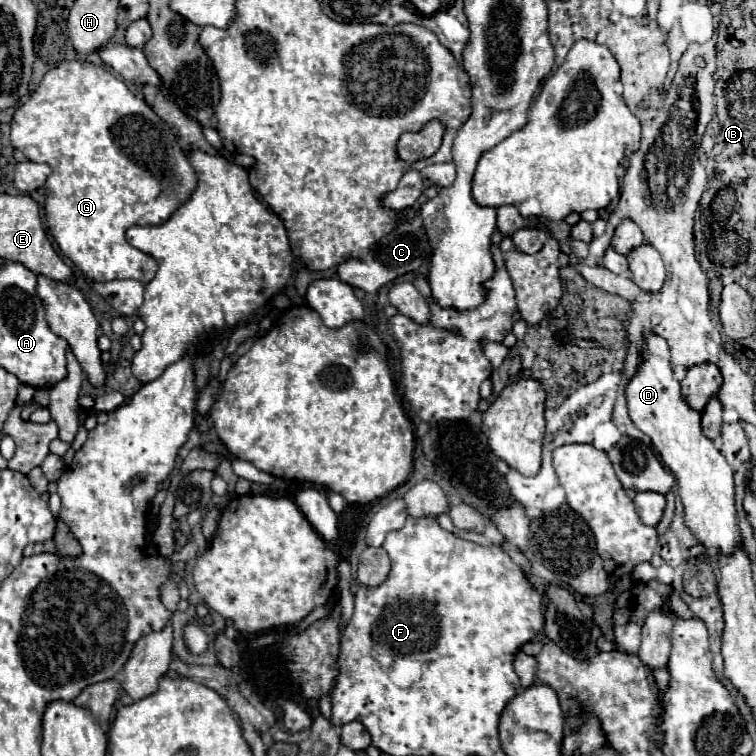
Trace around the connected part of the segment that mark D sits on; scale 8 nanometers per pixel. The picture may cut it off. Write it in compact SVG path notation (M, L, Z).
M651 331L643 333L643 339L645 339L645 347L643 347L643 353L641 353L641 363L637 367L637 373L633 375L633 379L625 387L625 399L627 399L629 417L631 417L633 425L639 431L643 431L645 435L651 437L651 441L653 441L657 453L661 455L663 463L675 475L677 491L679 491L679 497L681 497L683 509L685 509L685 523L687 523L687 527L695 533L695 537L699 539L701 545L705 545L707 549L713 549L711 555L731 553L735 549L735 545L739 543L739 539L741 539L739 527L737 527L735 505L733 505L733 471L731 471L729 463L725 461L725 457L721 455L721 451L715 449L713 441L707 439L701 433L701 413L693 411L687 405L687 401L681 397L679 381L673 375L671 353L669 353L667 341L661 335L651 333Z

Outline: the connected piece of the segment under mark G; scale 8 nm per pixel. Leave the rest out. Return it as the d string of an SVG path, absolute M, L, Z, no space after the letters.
M63 61L61 65L57 65L55 69L45 73L39 87L15 111L13 121L11 121L11 145L15 149L23 151L29 161L43 161L43 163L49 163L49 167L51 167L51 175L49 175L49 179L45 183L45 189L47 189L47 195L45 195L45 221L47 221L49 231L55 237L55 241L57 241L57 245L59 245L59 249L61 249L61 253L65 257L69 257L93 281L137 279L143 285L147 285L153 279L153 275L157 273L157 261L151 255L131 247L127 243L127 239L125 239L125 231L131 225L159 225L165 219L169 219L169 215L189 199L191 191L195 189L197 179L195 179L193 167L187 163L187 157L185 157L183 149L177 145L177 139L171 133L171 129L167 127L167 123L163 123L163 119L159 119L159 115L151 107L147 107L147 103L141 97L137 97L123 81L119 81L115 75L111 75L109 71L105 71L99 65L91 65L91 63L85 63L85 61Z

